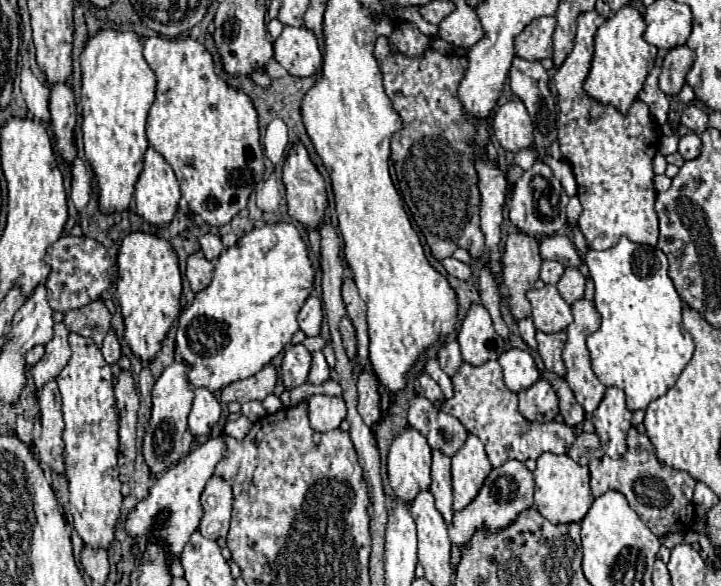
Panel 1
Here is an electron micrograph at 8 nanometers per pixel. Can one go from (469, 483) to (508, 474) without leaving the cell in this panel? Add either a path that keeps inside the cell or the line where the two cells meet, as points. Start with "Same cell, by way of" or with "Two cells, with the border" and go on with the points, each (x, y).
Two cells, with the border (455, 511), (463, 510), (476, 498), (493, 467)

